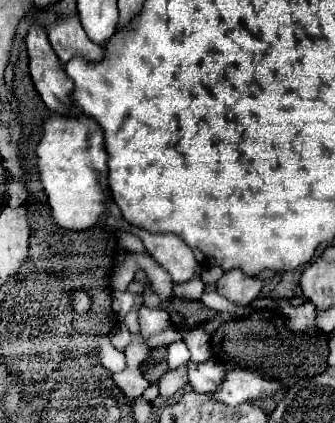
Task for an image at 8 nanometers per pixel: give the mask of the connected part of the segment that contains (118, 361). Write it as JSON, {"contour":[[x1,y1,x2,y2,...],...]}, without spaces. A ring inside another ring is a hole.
{"contour":[[97,337,99,341,99,359,101,359,101,365,107,367,111,373,117,373,117,371,123,371,127,367,127,359,123,355,123,351,115,349,113,343,109,339,103,339,103,337]]}

